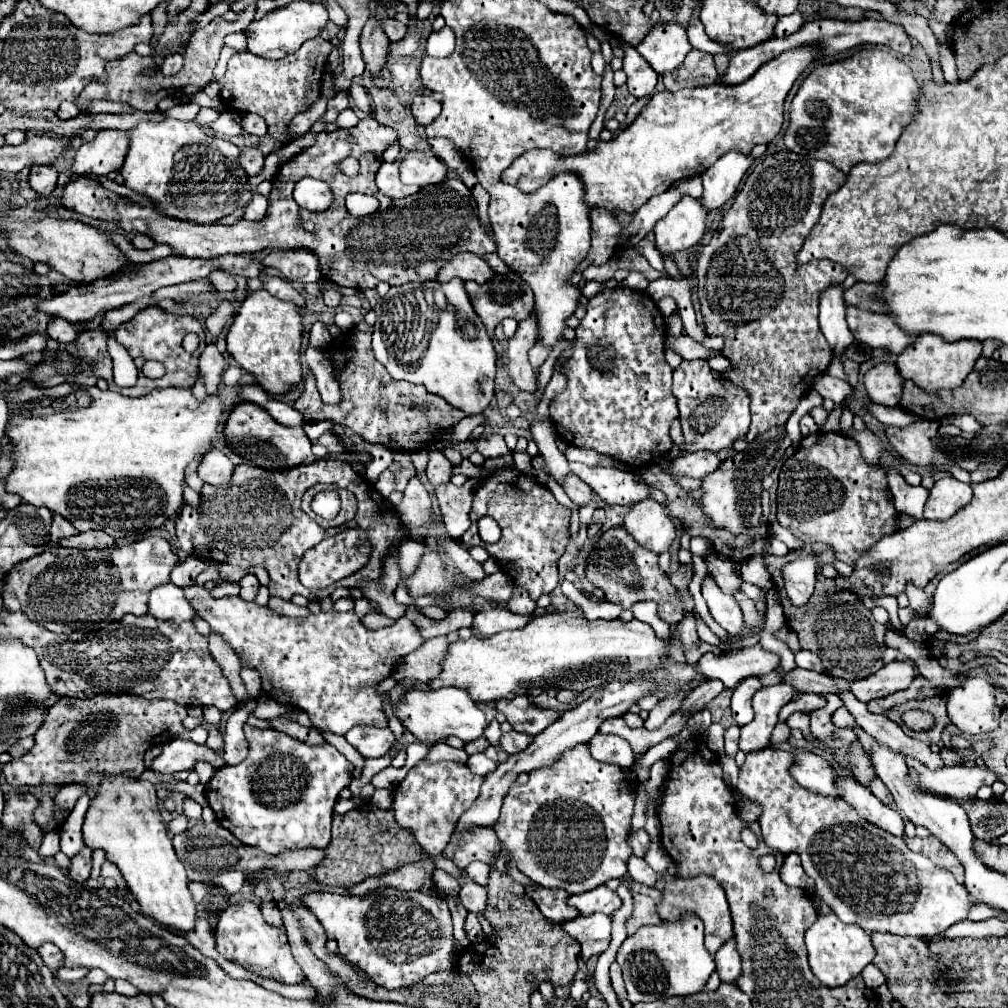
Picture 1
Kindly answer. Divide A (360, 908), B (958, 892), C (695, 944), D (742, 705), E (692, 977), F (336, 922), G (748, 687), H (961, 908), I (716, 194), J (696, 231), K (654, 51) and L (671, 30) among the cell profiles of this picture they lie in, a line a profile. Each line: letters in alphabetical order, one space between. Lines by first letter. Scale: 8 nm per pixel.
A F
B H
C E
D G
I
J
K L

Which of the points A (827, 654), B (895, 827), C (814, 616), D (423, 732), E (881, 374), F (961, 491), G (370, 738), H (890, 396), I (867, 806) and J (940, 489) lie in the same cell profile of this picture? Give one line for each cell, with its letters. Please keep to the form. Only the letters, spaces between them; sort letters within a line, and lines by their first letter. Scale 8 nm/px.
A C
B I
D
E H
F J
G

